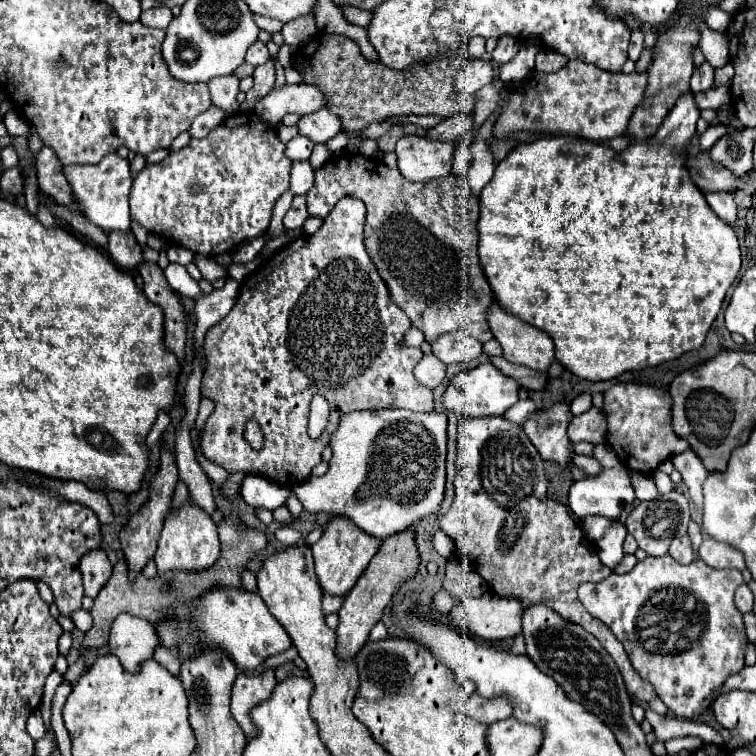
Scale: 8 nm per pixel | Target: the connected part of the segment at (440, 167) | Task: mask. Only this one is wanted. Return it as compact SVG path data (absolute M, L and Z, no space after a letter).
M406 134L396 142L398 170L412 182L428 182L452 172L456 142L436 142L426 136Z

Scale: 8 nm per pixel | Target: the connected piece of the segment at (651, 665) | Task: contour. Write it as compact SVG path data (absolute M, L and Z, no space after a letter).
M648 556L644 562L638 562L628 574L610 574L606 580L598 582L598 584L580 584L578 588L578 600L584 604L584 608L598 620L602 620L612 632L614 636L624 644L624 650L628 652L630 656L630 662L634 666L634 670L640 674L642 680L648 680L652 684L652 688L656 690L658 698L670 708L670 712L674 712L676 716L680 718L690 718L692 716L702 716L710 710L712 706L712 692L716 692L726 678L738 674L742 668L744 668L744 652L748 648L748 638L746 638L746 628L744 628L744 622L742 622L742 614L736 610L734 606L734 592L736 588L742 584L742 574L738 570L716 570L716 568L710 568L708 564L704 564L700 558L694 560L692 564L688 566L682 566L678 564L672 556L662 556L662 558L654 558L654 556Z

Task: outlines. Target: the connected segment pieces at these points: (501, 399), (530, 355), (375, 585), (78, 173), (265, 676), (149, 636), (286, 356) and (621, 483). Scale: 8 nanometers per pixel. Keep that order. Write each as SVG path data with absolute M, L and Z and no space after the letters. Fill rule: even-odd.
M490 362L480 364L472 370L458 372L452 382L448 384L442 404L446 410L460 414L460 416L472 416L472 418L486 418L486 416L504 416L504 412L518 402L518 384L504 376L498 368L494 368Z
M492 304L488 322L494 338L504 350L504 358L512 364L528 366L540 374L548 374L554 358L554 340L540 328L534 328Z
M410 528L408 532L400 532L400 536L392 536L382 542L380 550L372 558L368 570L360 576L360 580L354 584L352 592L344 598L342 608L338 610L338 628L336 628L336 652L342 660L350 660L356 656L356 652L364 646L368 640L370 630L374 628L376 622L380 622L384 608L392 600L394 592L400 588L400 584L414 576L418 570L418 550L414 546L414 530Z
M118 154L104 156L98 164L70 164L64 166L64 176L72 188L72 196L88 220L96 224L98 228L104 228L104 232L120 230L130 232L130 210L128 210L128 192L132 186L132 172L128 160L120 158Z
M266 668L258 676L248 676L244 672L238 674L238 678L232 684L232 714L236 722L242 726L246 738L252 736L252 724L248 720L248 708L254 708L260 704L260 700L266 700L272 694L272 688L276 684L274 670Z
M120 614L112 622L108 648L128 672L136 672L140 662L152 658L156 646L158 638L152 622L128 614Z
M342 198L324 218L316 234L288 242L258 264L258 268L240 282L238 300L230 314L206 332L206 370L200 392L204 398L212 398L216 408L206 420L200 448L210 462L220 464L228 472L258 474L284 488L294 488L302 484L320 462L322 450L328 446L328 438L344 412L378 408L434 410L432 390L414 378L414 366L424 354L420 348L402 344L410 330L410 320L390 300L386 284L366 254L362 236L364 216L366 208L360 200ZM314 394L322 394L330 402L328 426L316 440L308 436L308 410ZM248 420L256 420L262 428L262 450L254 450L244 438Z
M620 464L616 468L602 470L600 476L574 482L570 488L568 506L578 518L590 514L618 518L624 498L634 498L634 490L628 480L628 468Z

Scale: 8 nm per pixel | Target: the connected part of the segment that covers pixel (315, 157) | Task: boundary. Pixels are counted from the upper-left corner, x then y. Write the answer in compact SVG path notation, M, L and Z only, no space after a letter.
M316 144L314 150L312 150L312 156L308 158L308 162L310 162L310 166L316 170L316 168L320 168L328 158L330 158L330 152L326 150L326 146L324 146L324 144Z

